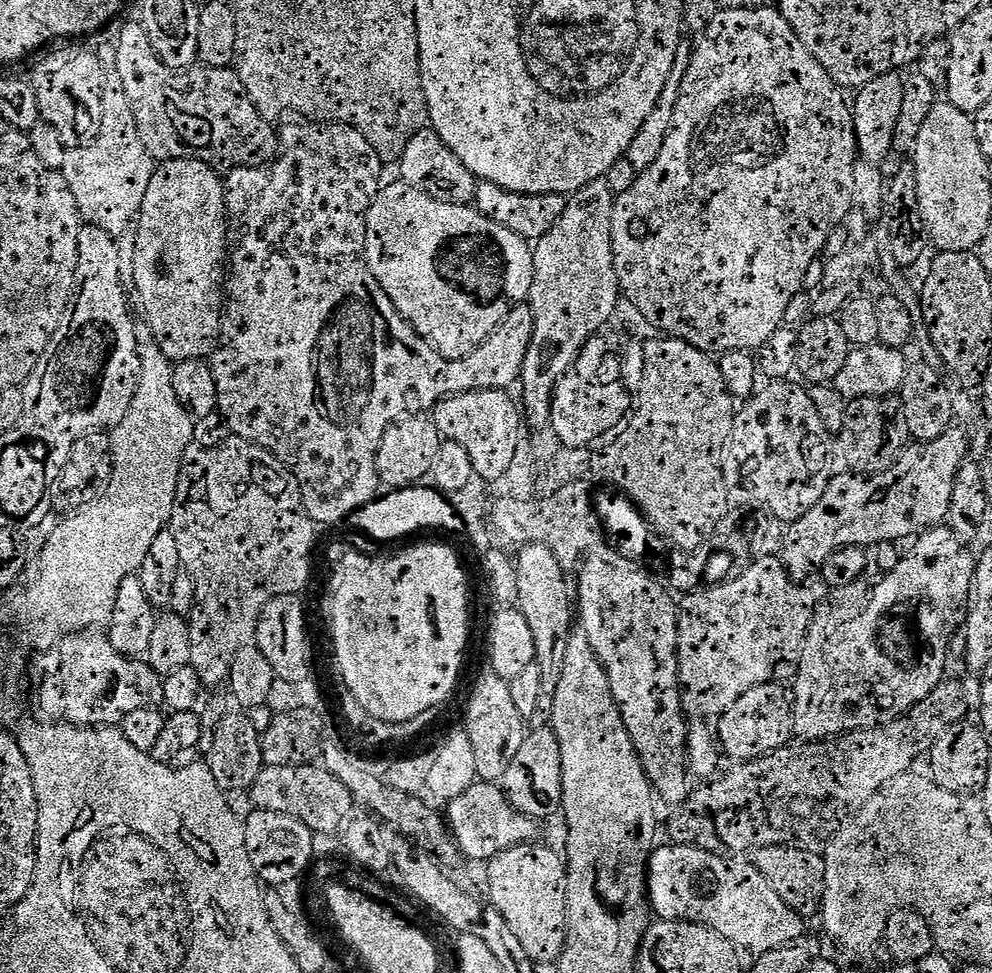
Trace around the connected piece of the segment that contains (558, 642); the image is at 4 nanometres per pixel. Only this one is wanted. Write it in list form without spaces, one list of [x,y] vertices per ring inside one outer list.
[[[541,544],[523,545],[515,557],[517,588],[519,596],[518,608],[530,625],[534,637],[536,664],[541,668],[541,696],[538,700],[538,711],[550,712],[553,708],[554,693],[557,692],[561,674],[567,667],[568,644],[570,642],[570,626],[574,624],[574,614],[570,612],[570,586],[566,584],[565,569],[549,547]]]

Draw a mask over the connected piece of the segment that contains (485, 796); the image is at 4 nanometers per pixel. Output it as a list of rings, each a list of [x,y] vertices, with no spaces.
[[[475,782],[464,794],[447,801],[446,808],[446,824],[450,829],[450,836],[456,839],[461,854],[472,860],[487,862],[499,852],[537,839],[537,821],[519,812],[508,800],[503,787],[496,784]]]

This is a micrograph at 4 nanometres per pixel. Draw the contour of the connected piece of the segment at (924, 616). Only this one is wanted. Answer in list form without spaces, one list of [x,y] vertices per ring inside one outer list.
[[[937,526],[925,532],[911,545],[912,553],[904,556],[896,564],[896,569],[889,576],[884,576],[872,588],[872,593],[863,600],[862,597],[856,596],[860,592],[859,583],[841,588],[833,588],[827,594],[828,601],[824,605],[815,609],[812,617],[812,625],[808,631],[808,639],[804,642],[804,650],[800,653],[800,662],[796,669],[794,685],[796,684],[796,696],[794,692],[794,703],[792,704],[792,731],[797,737],[801,736],[804,742],[827,742],[833,738],[843,737],[850,732],[857,732],[863,728],[882,728],[885,724],[894,722],[899,716],[905,716],[912,707],[922,698],[930,694],[946,678],[944,667],[948,664],[948,647],[952,644],[952,635],[956,631],[961,631],[965,623],[972,599],[972,579],[976,573],[975,555],[968,553],[968,548],[963,539],[952,531],[948,526]]]

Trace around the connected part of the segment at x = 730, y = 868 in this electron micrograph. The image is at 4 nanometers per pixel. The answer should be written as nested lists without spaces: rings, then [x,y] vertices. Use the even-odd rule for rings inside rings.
[[[668,842],[665,848],[657,847],[648,857],[646,869],[651,911],[655,915],[657,912],[660,920],[685,920],[688,924],[706,926],[731,942],[733,948],[745,948],[751,954],[763,954],[775,948],[787,948],[793,942],[800,942],[804,936],[805,917],[793,912],[752,862],[743,864],[740,860],[743,859],[729,858],[719,851],[707,852],[695,844]]]

